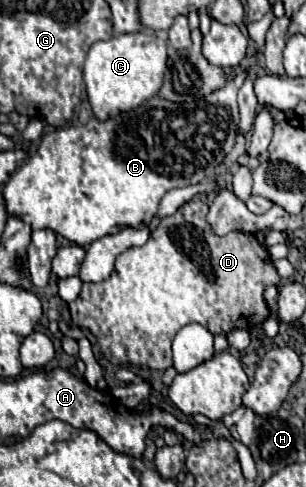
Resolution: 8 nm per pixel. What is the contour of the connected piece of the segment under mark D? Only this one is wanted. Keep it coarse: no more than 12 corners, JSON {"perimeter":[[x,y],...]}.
{"perimeter":[[195,198],[83,284],[71,324],[111,364],[265,322],[281,278]]}

